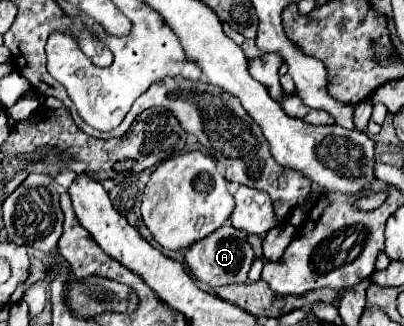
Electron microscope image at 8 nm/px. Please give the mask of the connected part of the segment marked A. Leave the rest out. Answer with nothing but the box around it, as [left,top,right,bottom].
[186,226,254,288]

